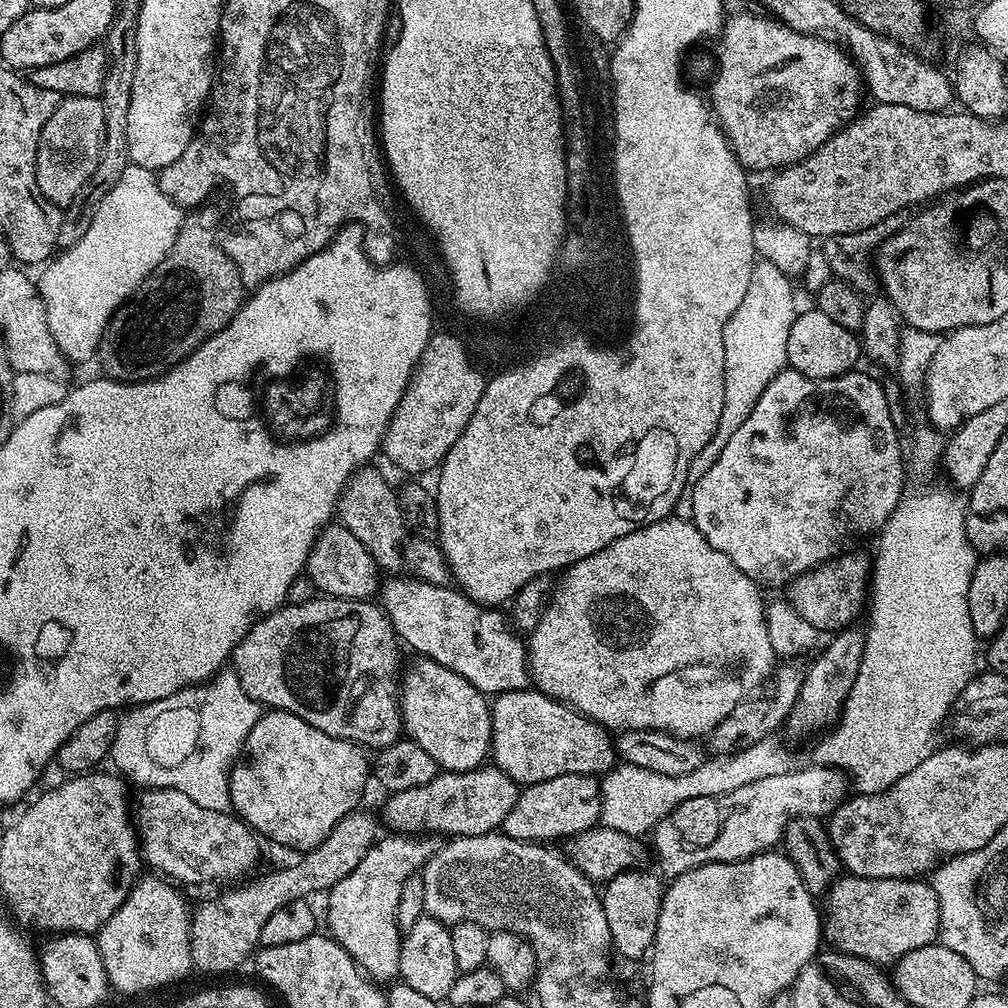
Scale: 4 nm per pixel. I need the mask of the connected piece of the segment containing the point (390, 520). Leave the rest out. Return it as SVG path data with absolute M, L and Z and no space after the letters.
M365 466L348 479L348 485L340 492L338 520L343 524L374 558L377 569L396 574L404 568L404 541L406 525L404 509L401 508L397 489L388 485L388 480L373 466Z

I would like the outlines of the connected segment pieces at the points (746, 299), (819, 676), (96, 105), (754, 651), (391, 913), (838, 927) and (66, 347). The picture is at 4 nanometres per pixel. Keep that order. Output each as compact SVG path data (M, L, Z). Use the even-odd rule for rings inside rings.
M760 258L752 265L750 286L746 286L742 303L738 305L738 310L734 310L734 314L730 314L722 334L726 350L726 398L722 402L722 418L718 418L718 430L714 430L710 442L706 442L706 446L702 446L702 450L698 450L690 462L689 481L695 482L702 478L702 474L714 466L718 454L722 454L722 446L726 446L726 442L730 442L730 434L734 434L734 430L746 422L746 414L754 410L762 390L778 373L785 371L788 363L786 338L790 338L790 326L794 326L798 315L792 284L793 281L782 270L778 270L773 262Z
M849 626L837 631L829 640L832 641L825 646L824 653L812 665L809 663L804 673L802 690L791 715L794 724L796 720L800 728L816 728L819 724L828 723L831 725L844 711L844 702L854 686L854 678L858 678L860 673L866 643L865 633L861 629L859 632L856 626Z
M66 96L61 99L58 110L50 114L50 122L42 126L36 155L38 190L54 206L65 206L86 185L98 166L102 154L106 114L100 96Z
M669 518L634 530L610 542L610 546L590 554L577 564L572 564L560 578L560 585L551 589L550 599L544 605L536 629L526 640L530 680L539 691L554 697L555 700L561 700L563 704L571 704L576 711L594 722L603 724L609 730L633 732L649 728L685 738L707 737L729 716L734 706L738 706L738 702L759 691L773 671L776 655L768 636L766 604L765 601L762 602L759 585L746 574L742 574L742 570L738 570L738 566L734 566L734 562L730 562L726 554L714 550L714 546L710 546L710 542L702 538L702 534L691 520Z
M388 834L388 836L383 840L383 838L377 839L373 847L369 850L362 862L355 866L354 870L347 874L346 877L342 878L340 882L333 886L326 892L326 898L328 898L328 928L326 928L327 935L331 936L332 939L336 940L342 946L342 950L346 950L346 954L350 954L350 958L354 958L356 965L361 968L364 975L368 977L369 980L373 982L381 982L380 980L388 980L387 982L392 982L397 979L400 975L400 942L402 939L402 924L400 928L400 899L404 896L404 883L411 878L412 875L417 875L418 870L423 869L426 861L431 858L433 852L436 851L438 844L431 835L428 834Z
M841 875L823 897L822 916L826 921L827 939L829 936L836 943L833 945L838 946L839 951L849 952L851 956L881 966L895 965L900 957L910 954L910 950L918 950L927 944L937 943L940 934L940 903L931 883L920 878L895 880Z
M131 163L123 171L114 188L106 194L94 214L90 228L78 242L63 249L55 258L47 261L44 273L38 276L40 297L46 306L46 322L50 326L50 334L69 362L75 360L92 360L104 328L120 305L139 288L140 283L155 270L166 258L170 246L174 246L174 238L178 238L178 230L182 226L185 213L180 205L175 204L160 189L157 173L151 168L143 168Z

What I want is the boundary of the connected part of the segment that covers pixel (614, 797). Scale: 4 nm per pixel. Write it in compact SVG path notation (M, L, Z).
M761 738L746 748L733 751L729 756L720 754L705 759L700 767L685 776L654 774L633 764L617 763L603 773L600 780L600 824L627 836L640 838L651 833L657 822L684 800L730 794L730 790L746 786L746 782L757 782L760 778L787 772L794 764L792 756L778 741L772 739L776 738Z

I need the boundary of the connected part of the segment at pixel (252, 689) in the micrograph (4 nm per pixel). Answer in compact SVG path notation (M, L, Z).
M320 594L301 604L285 603L269 616L263 616L236 644L230 668L238 682L242 682L242 690L265 709L289 712L302 718L302 722L310 722L322 734L349 740L368 750L379 750L402 736L398 699L400 648L396 630L379 603Z

